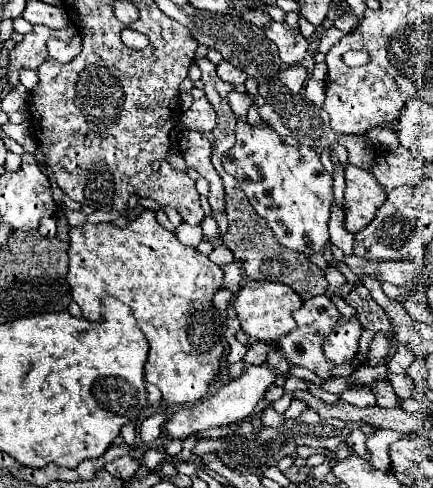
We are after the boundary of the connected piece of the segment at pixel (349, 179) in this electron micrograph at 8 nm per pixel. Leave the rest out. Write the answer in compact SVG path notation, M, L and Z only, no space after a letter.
M346 165L346 191L344 191L344 227L350 233L364 229L376 215L378 207L386 201L386 193L370 171Z

